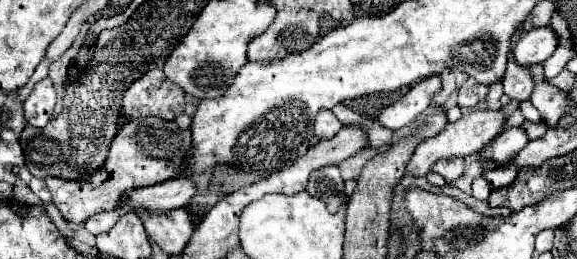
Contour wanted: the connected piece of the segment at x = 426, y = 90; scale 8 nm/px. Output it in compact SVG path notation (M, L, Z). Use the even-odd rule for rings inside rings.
M426 77L420 83L412 85L402 99L394 101L388 107L382 107L376 117L368 119L394 131L402 129L404 125L410 125L428 105L432 105L432 99L440 89L442 89L440 77Z

